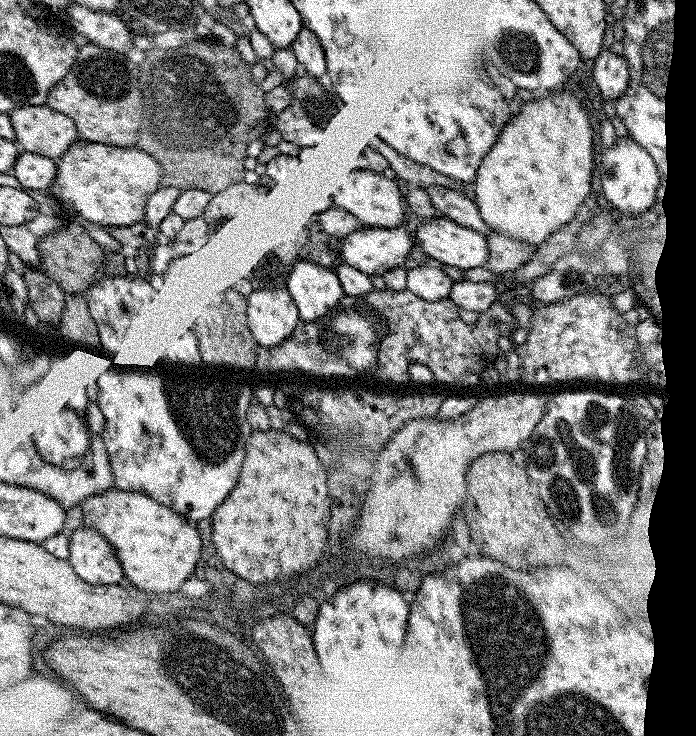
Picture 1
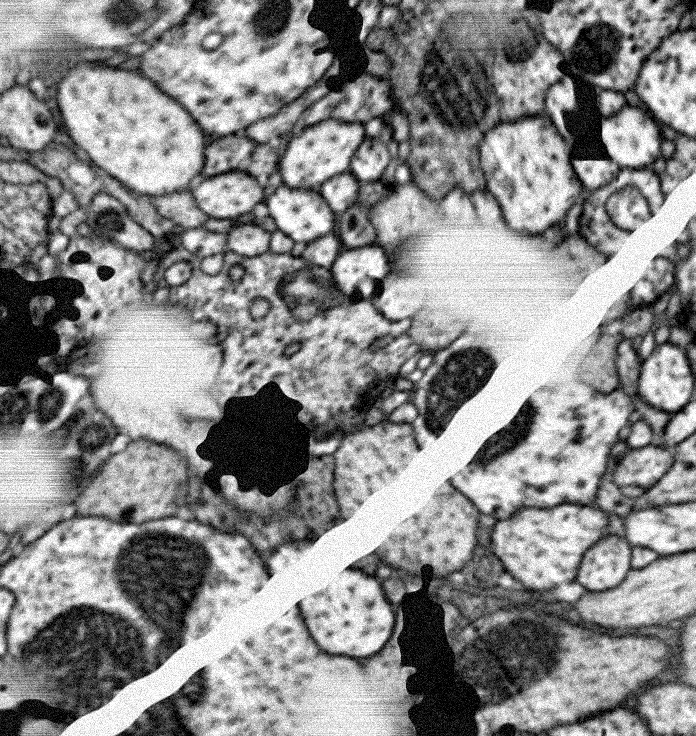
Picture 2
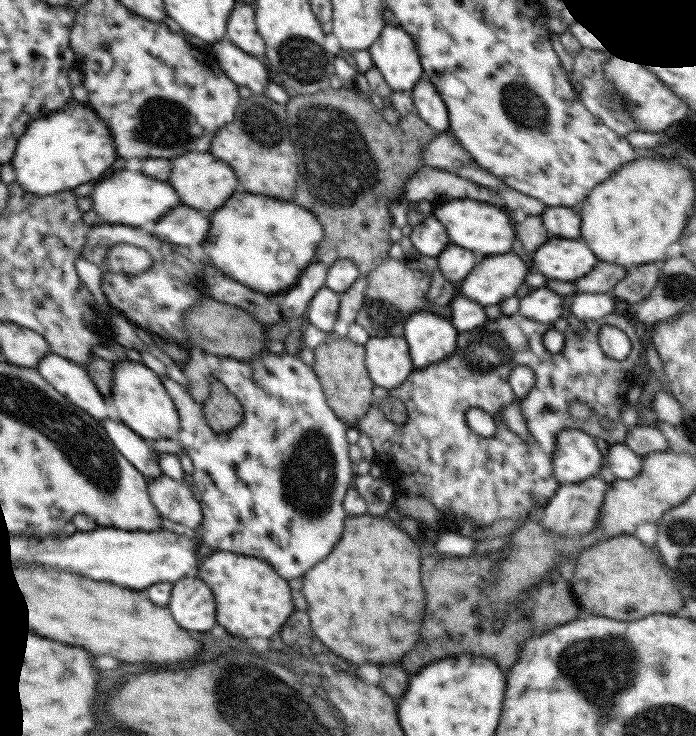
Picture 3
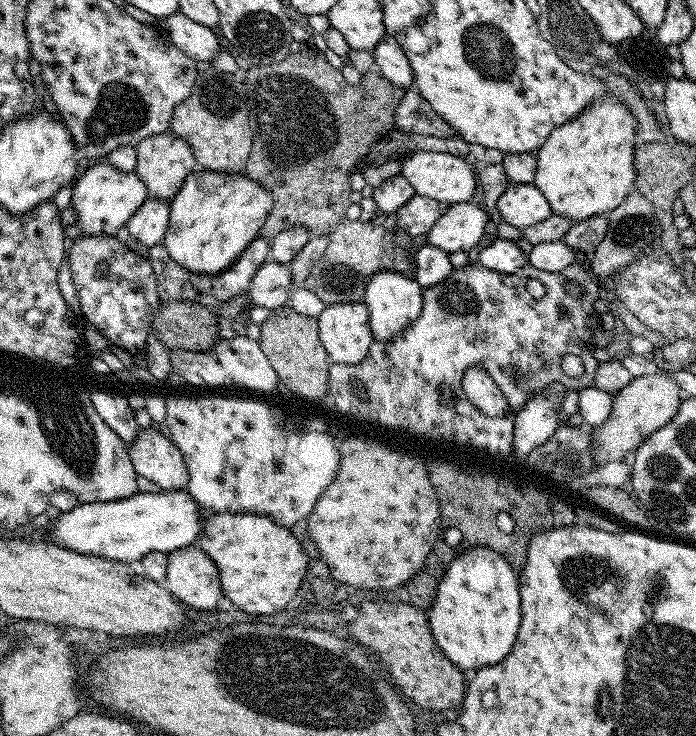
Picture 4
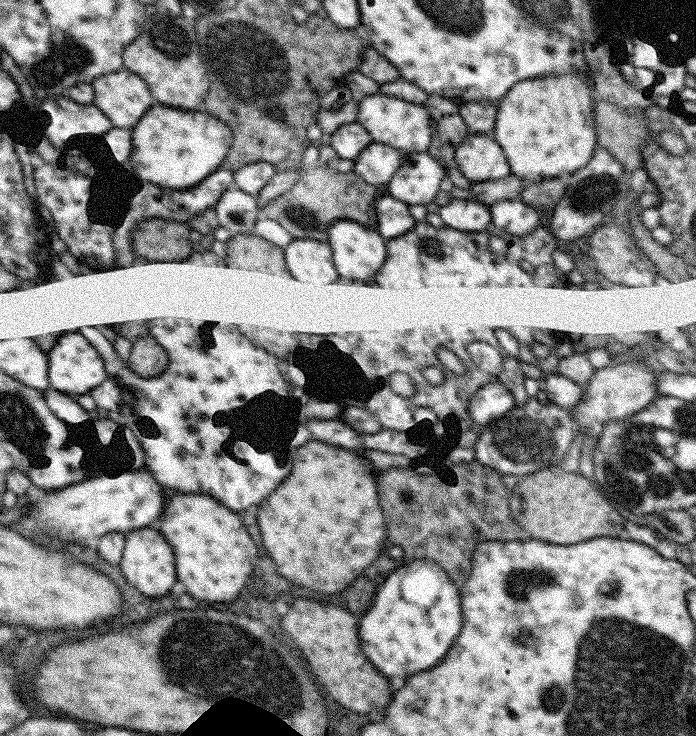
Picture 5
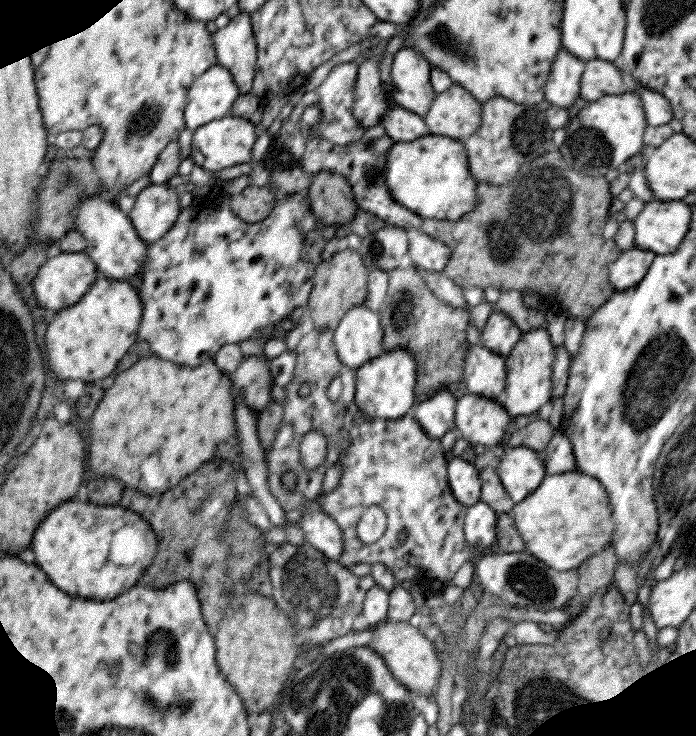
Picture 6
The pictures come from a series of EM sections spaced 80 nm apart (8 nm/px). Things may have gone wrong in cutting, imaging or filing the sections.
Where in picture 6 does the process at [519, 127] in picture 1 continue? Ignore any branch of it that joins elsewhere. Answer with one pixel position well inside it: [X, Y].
[566, 521]

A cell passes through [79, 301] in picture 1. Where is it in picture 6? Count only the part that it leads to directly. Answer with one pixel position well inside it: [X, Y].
[252, 204]

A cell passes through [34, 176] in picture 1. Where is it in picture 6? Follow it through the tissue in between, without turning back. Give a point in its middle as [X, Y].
[399, 126]

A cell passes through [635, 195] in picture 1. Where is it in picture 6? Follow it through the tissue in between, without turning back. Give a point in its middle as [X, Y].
[672, 600]

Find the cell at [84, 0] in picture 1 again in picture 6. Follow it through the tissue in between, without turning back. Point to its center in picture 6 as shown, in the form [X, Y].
[600, 80]

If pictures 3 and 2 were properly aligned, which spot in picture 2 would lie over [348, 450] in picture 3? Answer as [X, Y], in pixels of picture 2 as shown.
[424, 372]

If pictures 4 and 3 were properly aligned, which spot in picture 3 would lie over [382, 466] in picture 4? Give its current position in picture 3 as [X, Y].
[380, 553]

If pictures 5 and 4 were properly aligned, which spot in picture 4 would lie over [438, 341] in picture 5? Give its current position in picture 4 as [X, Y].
[472, 367]

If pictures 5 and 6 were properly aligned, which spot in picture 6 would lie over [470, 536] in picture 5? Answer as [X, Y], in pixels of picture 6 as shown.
[193, 575]

